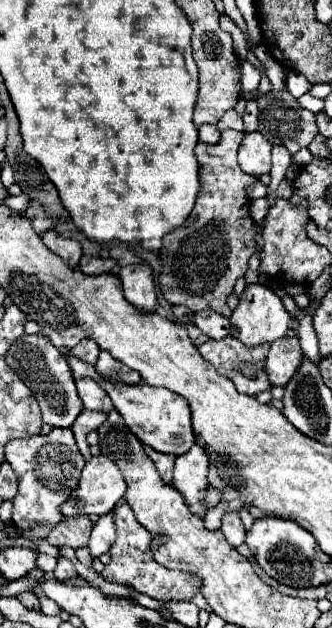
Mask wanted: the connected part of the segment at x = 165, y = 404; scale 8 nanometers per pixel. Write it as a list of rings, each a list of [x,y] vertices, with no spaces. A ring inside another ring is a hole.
[[[68,354],[68,364],[72,366],[72,372],[76,378],[80,378],[80,374],[88,374],[90,378],[96,378],[96,382],[104,386],[104,390],[108,390],[116,410],[124,418],[124,424],[142,444],[150,446],[156,452],[172,454],[172,456],[186,454],[192,448],[194,434],[192,434],[192,424],[190,424],[188,402],[184,398],[180,398],[174,392],[168,392],[166,388],[150,388],[144,382],[140,386],[112,386],[110,382],[104,382],[96,374],[94,366],[88,366],[86,362],[78,362],[78,358],[74,358],[72,354]]]

